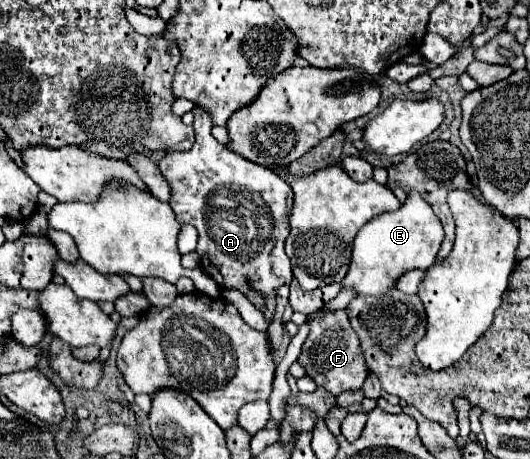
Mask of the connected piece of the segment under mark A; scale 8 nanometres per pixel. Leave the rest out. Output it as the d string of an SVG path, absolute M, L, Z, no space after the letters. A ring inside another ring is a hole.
M194 107L192 111L196 131L194 147L184 153L170 153L158 161L158 167L172 191L170 205L180 223L190 223L198 229L196 253L200 255L202 269L220 287L238 289L240 293L244 293L246 299L264 313L266 321L272 323L276 311L276 289L280 285L290 285L290 281L294 279L290 259L284 253L284 241L288 237L288 217L292 211L292 189L274 171L260 167L252 161L246 161L240 155L226 149L224 145L220 145L210 133L212 129L210 115L198 107Z

